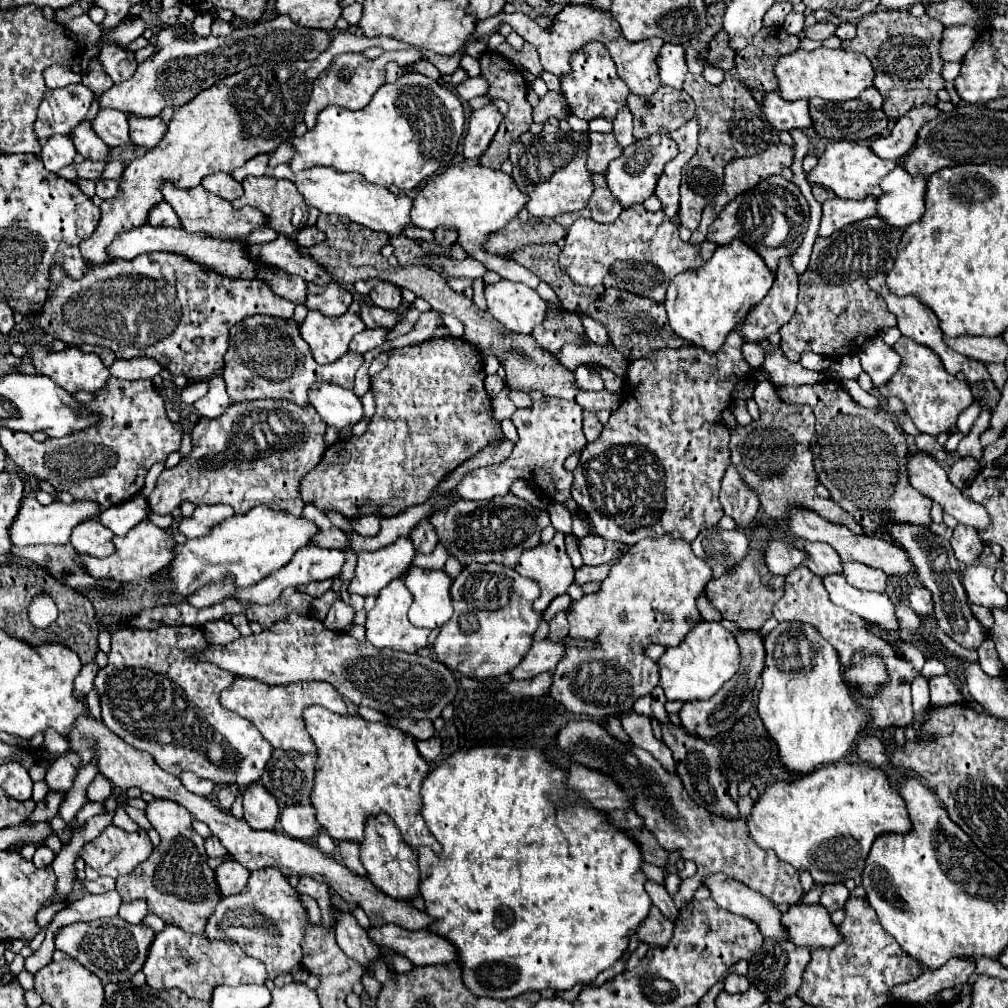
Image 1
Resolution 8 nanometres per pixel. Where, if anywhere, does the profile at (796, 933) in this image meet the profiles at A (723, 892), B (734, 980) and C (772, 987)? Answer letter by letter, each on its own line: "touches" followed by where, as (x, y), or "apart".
A: touches (784, 927)
B: apart
C: touches (799, 944)

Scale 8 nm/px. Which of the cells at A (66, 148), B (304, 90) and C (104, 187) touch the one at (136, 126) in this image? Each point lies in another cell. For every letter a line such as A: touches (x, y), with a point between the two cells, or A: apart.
A: apart
B: touches (160, 139)
C: apart

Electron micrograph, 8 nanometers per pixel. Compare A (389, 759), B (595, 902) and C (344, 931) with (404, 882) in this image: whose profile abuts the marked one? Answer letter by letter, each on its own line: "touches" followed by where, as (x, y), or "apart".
A: touches (393, 823)
B: touches (419, 872)
C: apart

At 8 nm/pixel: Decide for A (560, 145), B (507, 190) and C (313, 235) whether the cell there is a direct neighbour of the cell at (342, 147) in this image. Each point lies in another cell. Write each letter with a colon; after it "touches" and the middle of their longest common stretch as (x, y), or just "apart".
A: apart
B: touches (436, 172)
C: apart

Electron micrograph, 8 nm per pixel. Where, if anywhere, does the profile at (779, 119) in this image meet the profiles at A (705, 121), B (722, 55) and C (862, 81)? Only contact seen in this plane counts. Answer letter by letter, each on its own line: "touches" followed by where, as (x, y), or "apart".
A: touches (765, 117)
B: apart
C: touches (789, 100)

